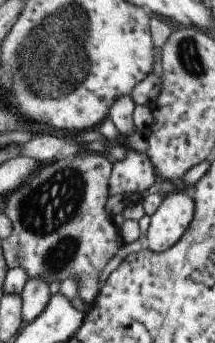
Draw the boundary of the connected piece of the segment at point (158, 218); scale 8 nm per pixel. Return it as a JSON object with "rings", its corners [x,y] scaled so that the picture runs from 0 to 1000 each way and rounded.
{"rings":[[[847,560],[786,563],[698,630],[698,653],[679,671],[688,726],[716,738],[753,738],[823,711],[893,636],[888,577]]]}

